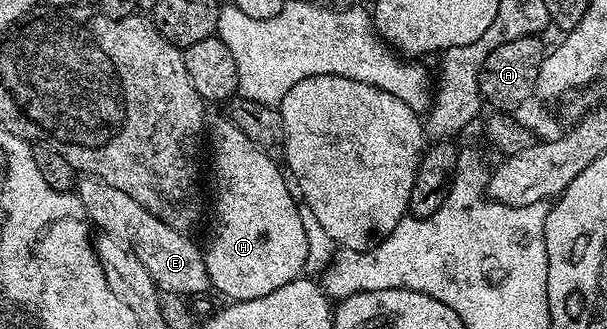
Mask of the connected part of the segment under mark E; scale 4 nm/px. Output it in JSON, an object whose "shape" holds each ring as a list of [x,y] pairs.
{"shape":[[[82,178],[77,181],[76,194],[82,203],[85,219],[99,233],[119,240],[130,249],[140,262],[144,262],[144,270],[158,285],[162,292],[175,292],[177,296],[193,298],[201,292],[210,292],[212,285],[206,269],[206,258],[201,247],[197,248],[185,232],[178,232],[172,226],[160,222],[136,198],[128,198],[124,190],[116,190],[116,186],[108,186],[97,178]]]}

